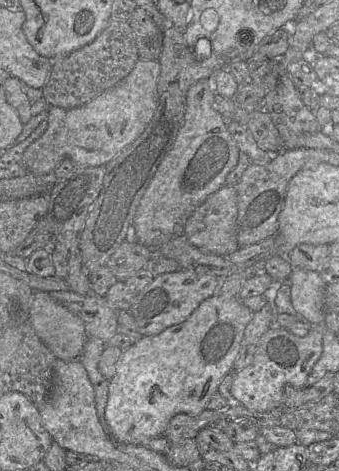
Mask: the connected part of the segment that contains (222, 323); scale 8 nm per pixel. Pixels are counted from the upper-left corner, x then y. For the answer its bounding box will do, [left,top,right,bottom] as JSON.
[105,294,254,445]

